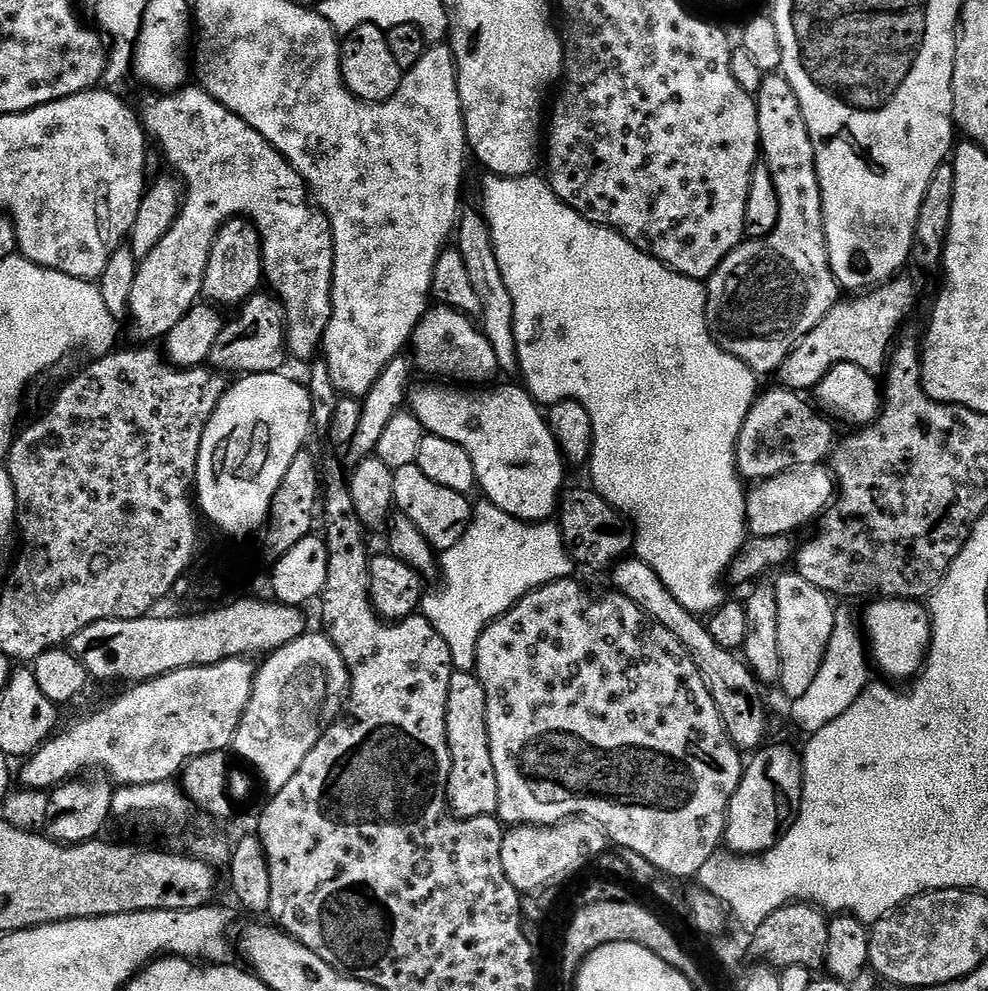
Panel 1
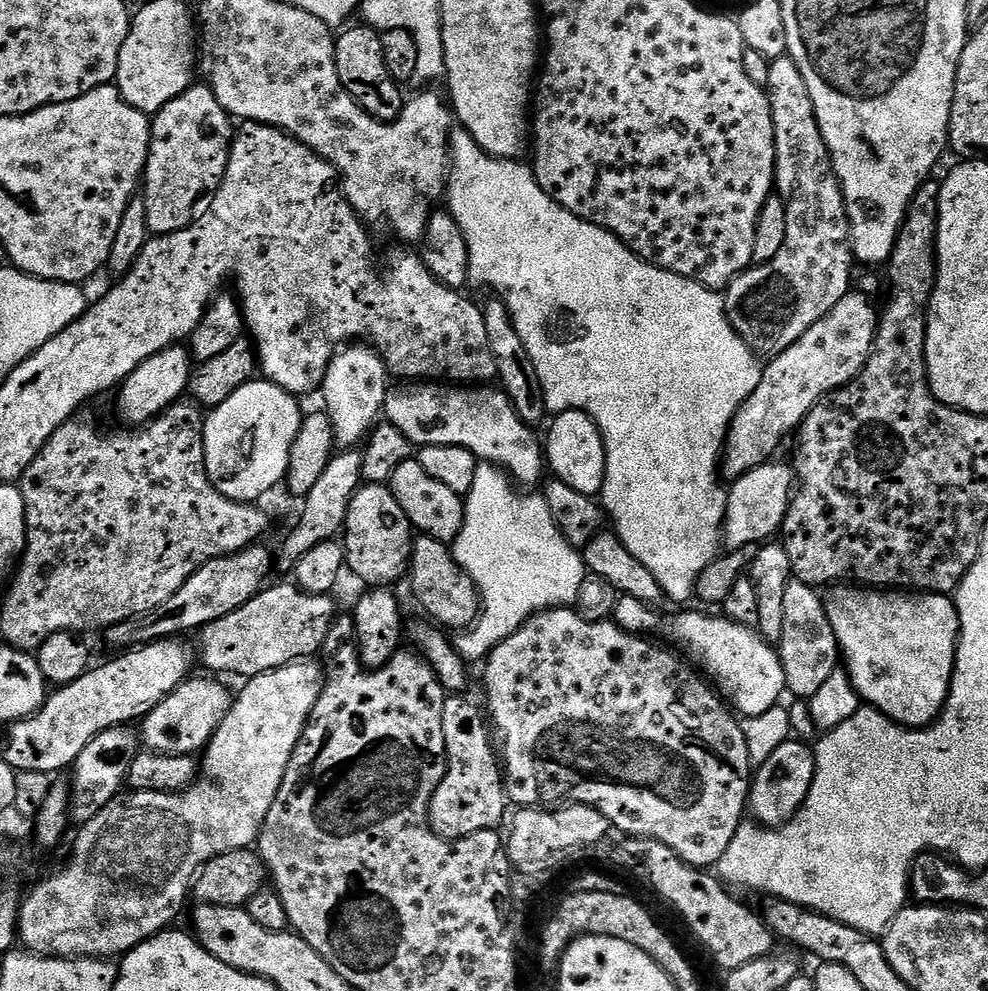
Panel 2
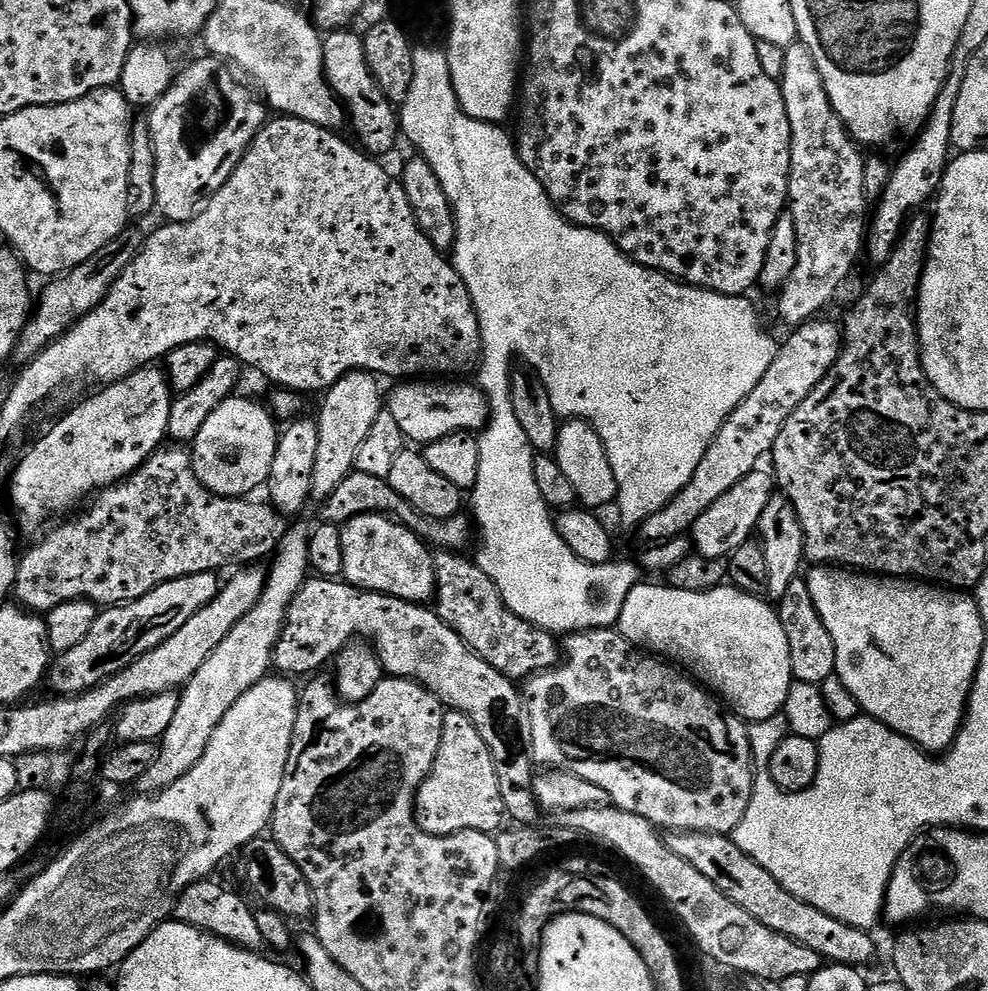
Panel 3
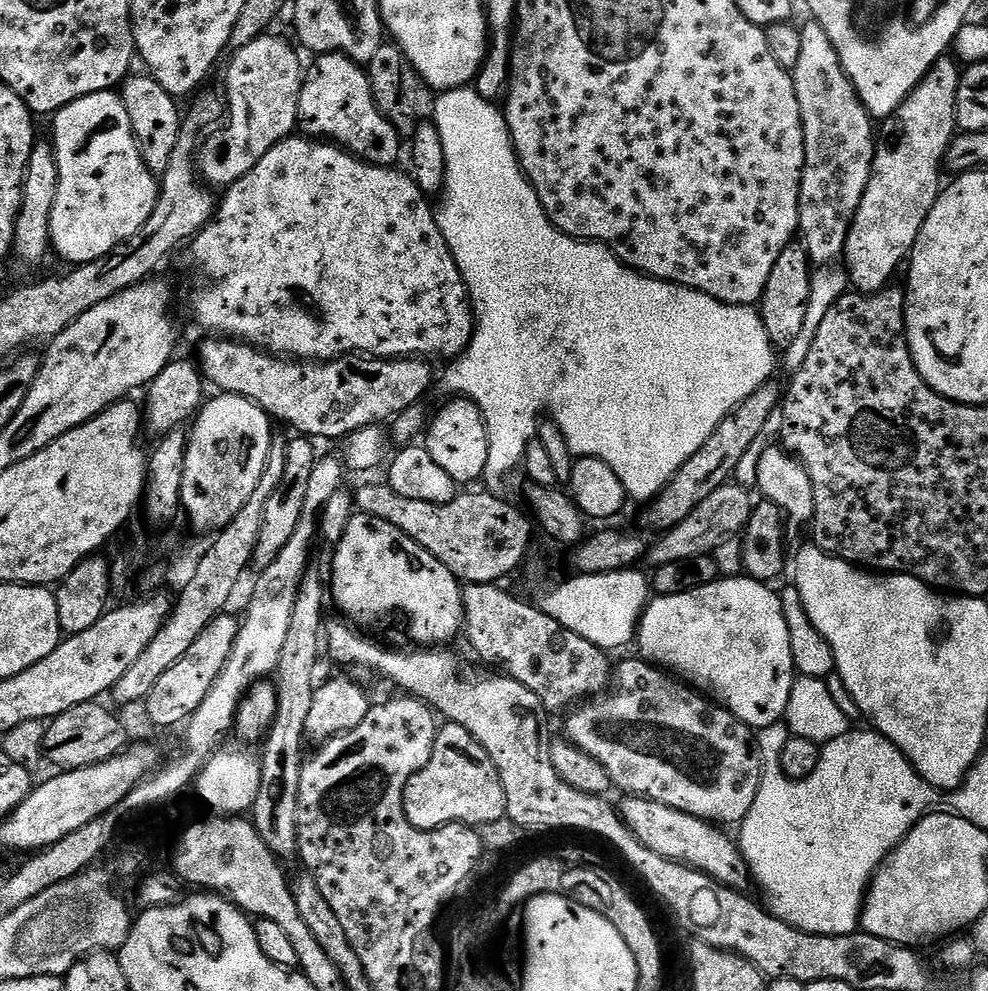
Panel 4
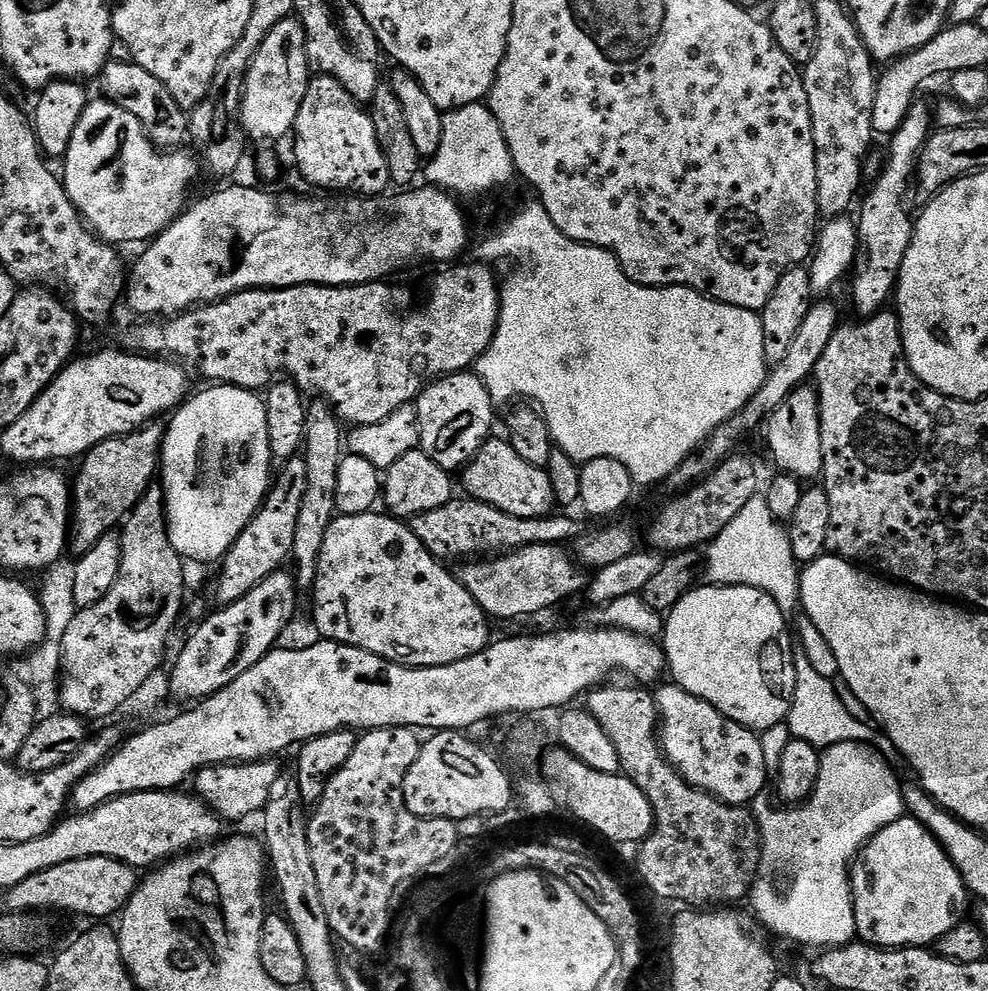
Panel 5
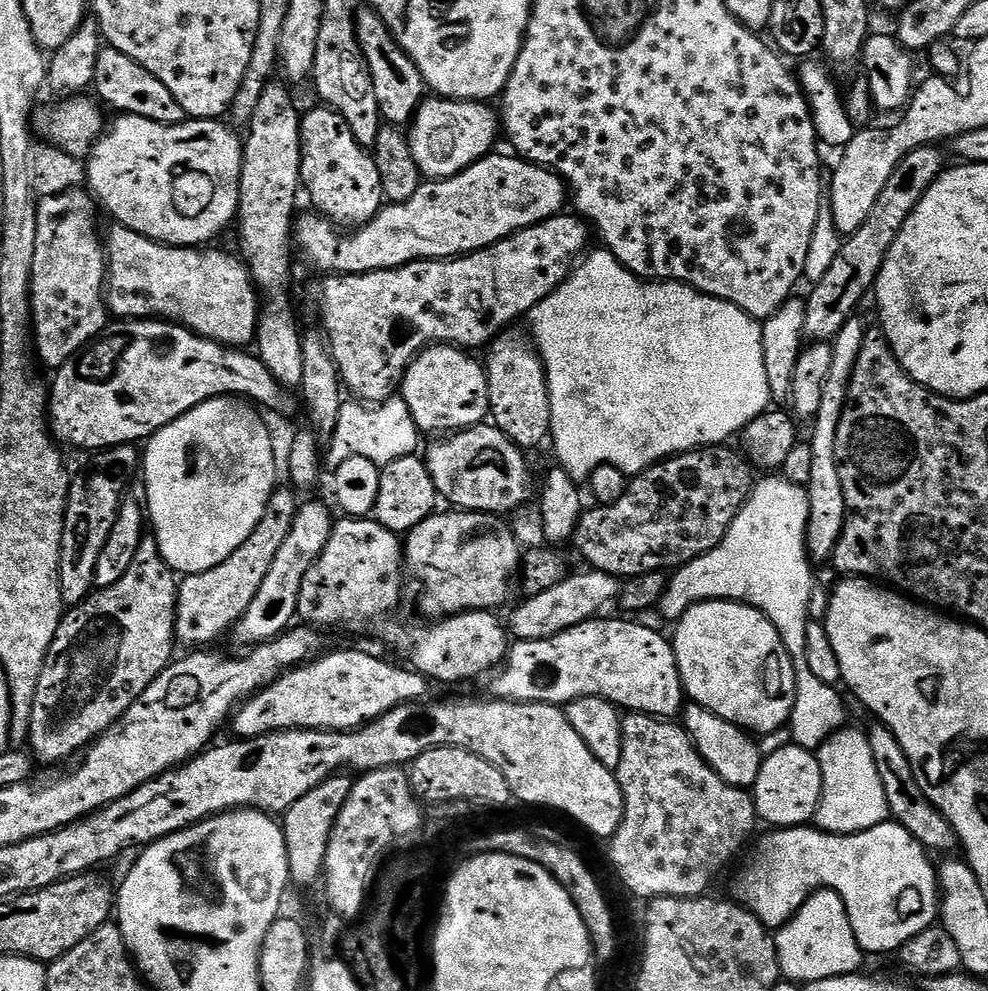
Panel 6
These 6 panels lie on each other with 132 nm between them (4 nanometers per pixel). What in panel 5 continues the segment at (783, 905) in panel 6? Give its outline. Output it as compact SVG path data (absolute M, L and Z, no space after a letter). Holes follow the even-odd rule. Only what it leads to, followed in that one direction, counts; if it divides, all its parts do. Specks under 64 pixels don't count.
M907 814L901 816L899 820L896 820L890 826L883 828L873 840L868 841L860 849L860 855L856 857L850 869L850 879L852 881L852 905L856 915L857 937L865 944L875 944L877 948L923 948L935 945L943 936L950 934L950 930L954 930L956 924L961 923L963 916L960 915L967 910L968 900L970 901L968 888L962 882L954 862L950 862L946 850L942 850L942 846L929 834L926 826L922 826L916 819Z

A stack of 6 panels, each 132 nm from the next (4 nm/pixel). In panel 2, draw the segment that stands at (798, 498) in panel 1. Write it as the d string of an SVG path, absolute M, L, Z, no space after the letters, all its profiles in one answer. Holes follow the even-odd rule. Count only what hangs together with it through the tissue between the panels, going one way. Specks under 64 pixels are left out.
M776 463L763 464L746 474L742 474L742 478L731 481L730 487L727 489L728 501L726 502L724 525L722 527L722 544L725 549L745 548L751 544L759 546L771 541L775 537L772 535L775 532L777 535L783 529L788 506L791 504L794 495L794 472L787 463L785 463L786 465Z

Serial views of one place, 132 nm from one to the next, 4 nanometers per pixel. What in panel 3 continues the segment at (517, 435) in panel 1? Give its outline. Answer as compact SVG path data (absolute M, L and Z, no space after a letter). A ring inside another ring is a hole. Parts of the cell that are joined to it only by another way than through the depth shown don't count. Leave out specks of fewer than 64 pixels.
M412 378L407 382L400 382L392 393L387 393L386 409L394 416L398 427L404 435L405 441L414 443L416 446L433 444L436 440L446 438L455 432L466 432L476 434L488 423L488 399L484 396L483 390L475 383L453 382L448 378Z

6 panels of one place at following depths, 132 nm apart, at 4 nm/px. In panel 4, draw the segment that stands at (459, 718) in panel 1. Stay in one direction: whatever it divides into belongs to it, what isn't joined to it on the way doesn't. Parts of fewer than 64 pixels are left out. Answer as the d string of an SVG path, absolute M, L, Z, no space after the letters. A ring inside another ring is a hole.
M445 723L436 733L430 762L406 782L404 813L415 828L429 832L446 824L479 826L506 816L506 794L498 770L482 746L465 728Z

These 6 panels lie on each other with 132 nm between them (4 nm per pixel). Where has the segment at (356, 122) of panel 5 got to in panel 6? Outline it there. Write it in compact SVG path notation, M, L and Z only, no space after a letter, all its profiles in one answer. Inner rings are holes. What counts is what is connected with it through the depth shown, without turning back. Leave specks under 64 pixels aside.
M316 106L313 112L305 111L300 121L300 137L302 138L302 162L300 163L301 181L312 180L312 185L307 185L306 192L312 195L311 207L319 215L326 217L333 224L344 230L355 230L368 224L376 217L380 209L385 207L382 178L378 178L378 166L371 151L364 148L354 138L346 118L327 106Z

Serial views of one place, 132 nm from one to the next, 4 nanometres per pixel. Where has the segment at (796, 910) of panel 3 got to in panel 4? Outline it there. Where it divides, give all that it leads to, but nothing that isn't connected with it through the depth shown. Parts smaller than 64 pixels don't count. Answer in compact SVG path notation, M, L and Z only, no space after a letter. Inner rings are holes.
M629 795L618 804L618 811L626 827L638 838L638 842L654 850L654 854L704 872L728 888L744 890L747 889L747 884L750 884L748 864L740 853L740 845L733 837L731 840L724 833L727 831L723 827L674 810L662 802L648 800L644 796Z

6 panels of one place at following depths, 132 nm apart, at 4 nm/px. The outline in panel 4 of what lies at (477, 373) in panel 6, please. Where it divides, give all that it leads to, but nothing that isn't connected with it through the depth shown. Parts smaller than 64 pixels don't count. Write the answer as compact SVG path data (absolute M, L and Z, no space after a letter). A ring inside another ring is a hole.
M452 398L448 405L431 417L426 428L426 447L430 458L454 478L458 486L472 486L475 480L479 481L486 470L488 457L488 435L484 429L484 417L477 410L471 400Z

